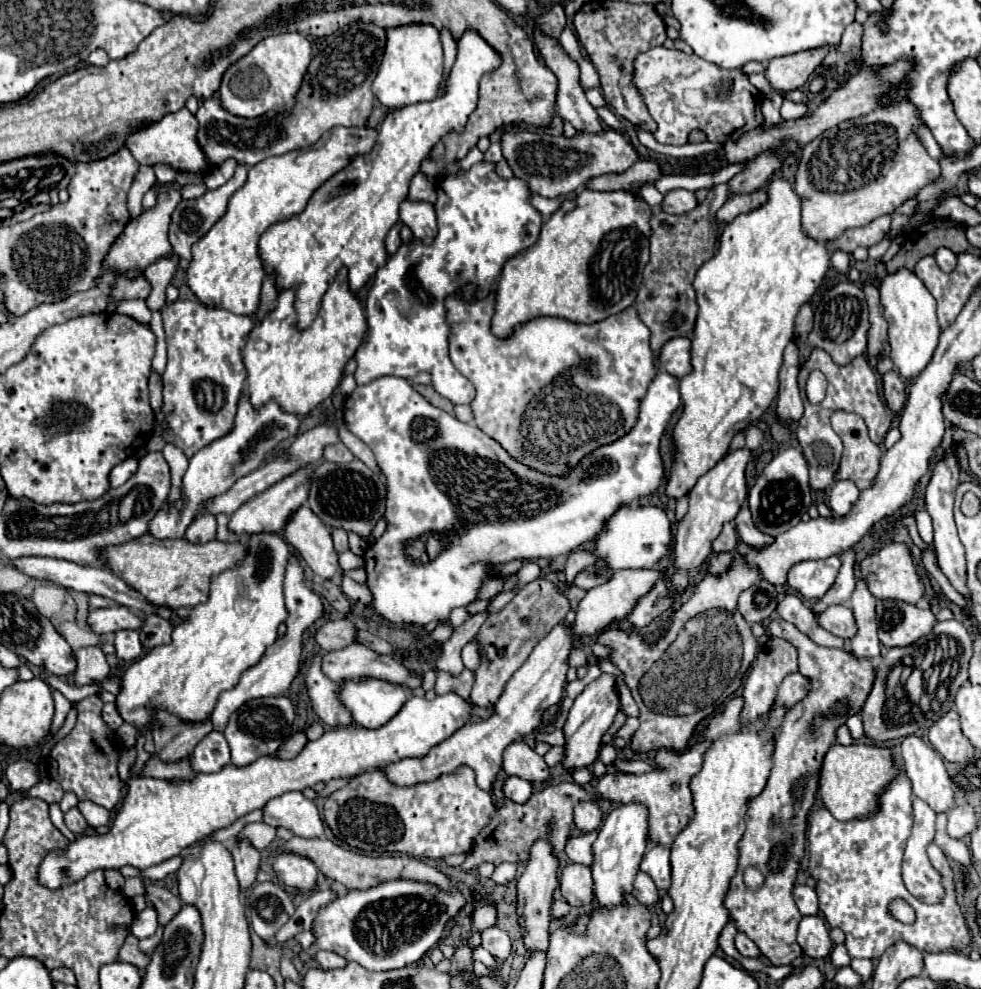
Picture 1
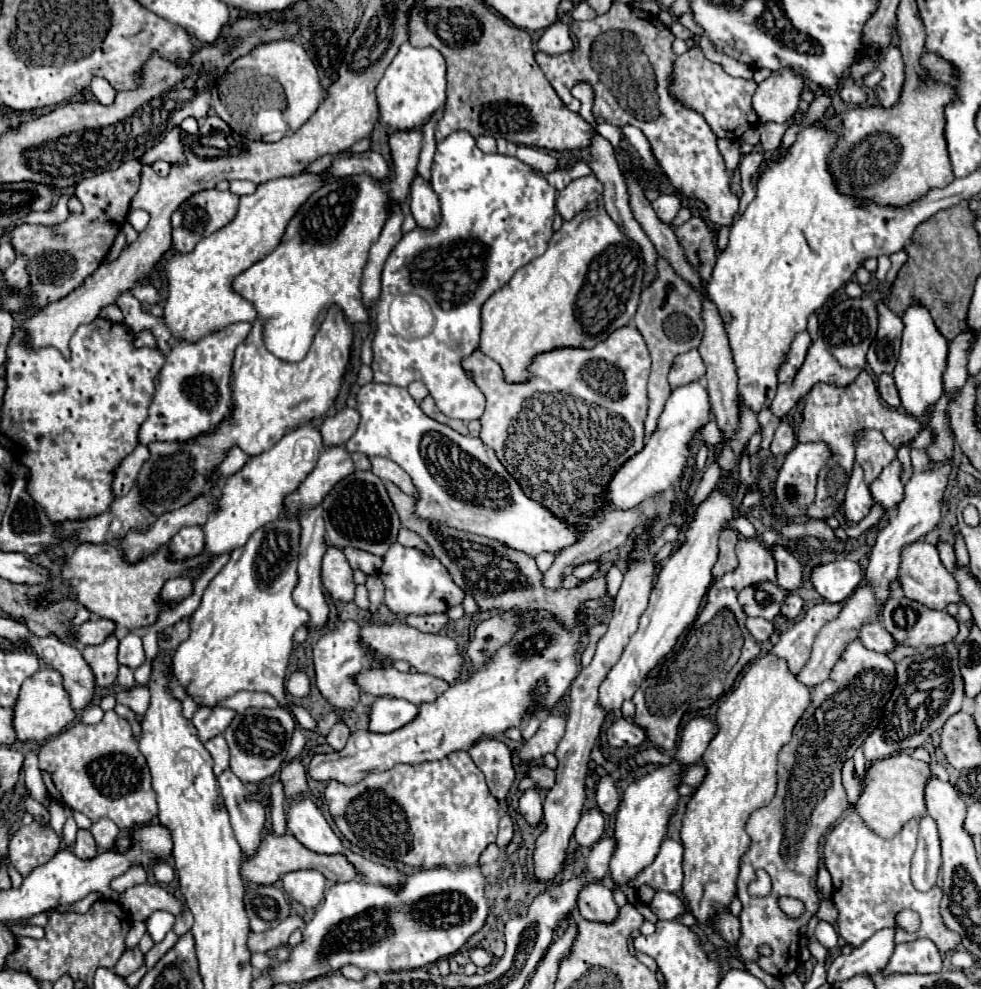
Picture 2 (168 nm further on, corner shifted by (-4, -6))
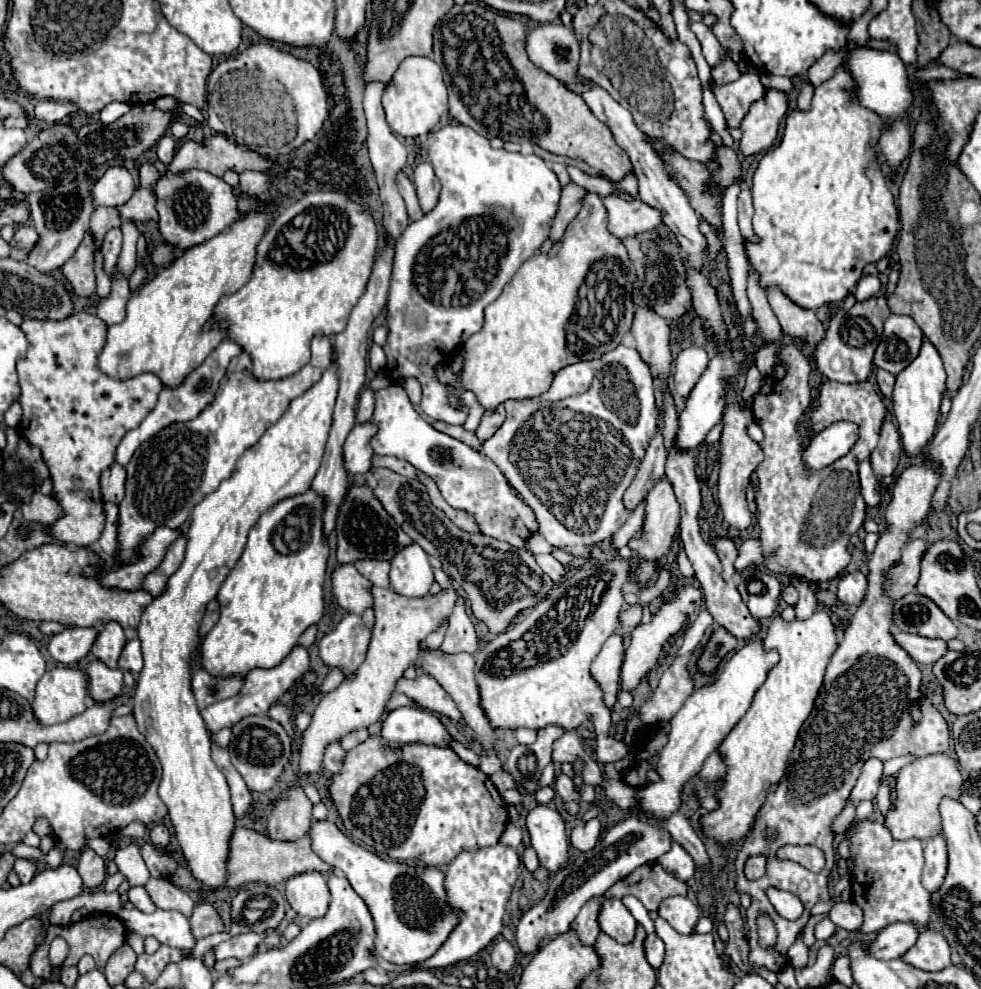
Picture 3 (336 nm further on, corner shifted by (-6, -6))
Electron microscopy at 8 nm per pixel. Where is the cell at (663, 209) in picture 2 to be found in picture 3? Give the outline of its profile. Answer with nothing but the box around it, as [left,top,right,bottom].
[605,197,663,239]

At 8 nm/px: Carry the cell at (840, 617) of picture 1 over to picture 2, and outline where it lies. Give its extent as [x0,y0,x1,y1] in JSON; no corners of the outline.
[859,623,897,653]

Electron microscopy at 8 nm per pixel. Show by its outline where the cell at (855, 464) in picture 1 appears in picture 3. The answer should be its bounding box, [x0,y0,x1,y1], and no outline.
[871,421,901,479]

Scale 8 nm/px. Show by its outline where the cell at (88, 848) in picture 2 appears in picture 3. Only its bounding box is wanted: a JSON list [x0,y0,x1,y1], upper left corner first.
[77,847,107,889]

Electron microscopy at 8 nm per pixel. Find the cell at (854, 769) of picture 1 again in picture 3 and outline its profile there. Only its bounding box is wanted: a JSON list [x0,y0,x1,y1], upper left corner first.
[885,753,961,839]

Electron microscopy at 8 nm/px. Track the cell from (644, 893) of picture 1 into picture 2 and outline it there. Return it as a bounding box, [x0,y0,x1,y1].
[649,891,685,921]

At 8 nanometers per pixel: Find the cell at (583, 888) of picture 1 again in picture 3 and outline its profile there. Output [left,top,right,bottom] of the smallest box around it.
[599,897,637,943]

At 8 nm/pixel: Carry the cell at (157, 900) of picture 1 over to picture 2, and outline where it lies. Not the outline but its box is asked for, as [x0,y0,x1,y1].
[173,907,193,935]

